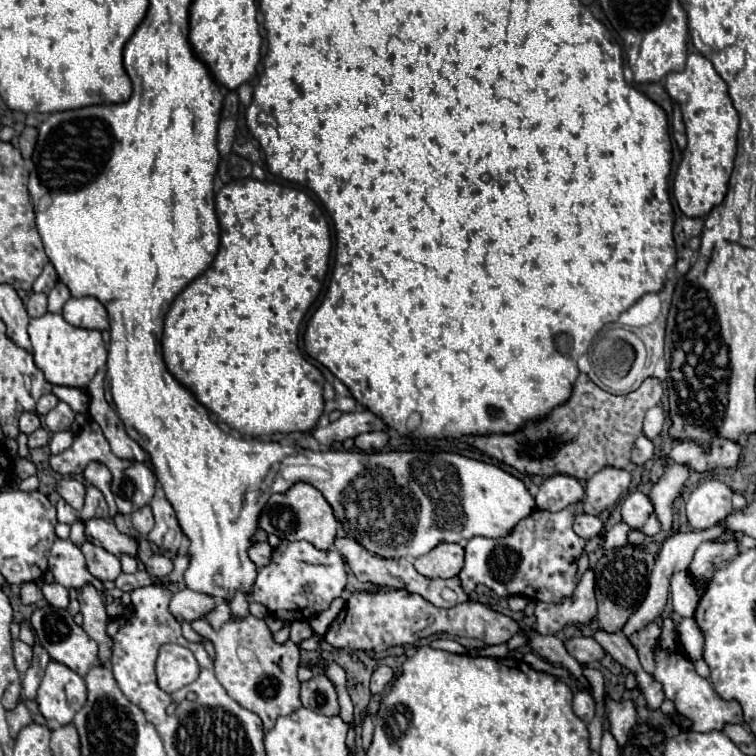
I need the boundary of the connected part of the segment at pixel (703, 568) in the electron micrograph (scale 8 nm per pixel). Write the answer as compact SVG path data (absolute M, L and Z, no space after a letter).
M705 541L695 553L689 571L693 577L705 577L709 581L711 571L715 571L715 567L723 567L723 563L729 563L737 553L739 553L739 547L733 541L727 541L727 543Z

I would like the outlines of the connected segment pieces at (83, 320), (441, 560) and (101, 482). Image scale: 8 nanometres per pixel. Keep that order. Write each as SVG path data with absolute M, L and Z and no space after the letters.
M83 297L83 299L69 299L63 307L63 317L81 329L95 329L95 331L107 331L109 329L109 317L105 307L93 299L93 297Z
M439 543L427 555L417 557L413 565L429 579L451 579L463 567L463 549L455 543Z
M93 461L93 463L89 463L87 469L83 471L83 479L85 479L87 483L95 485L95 487L105 495L105 501L107 501L107 505L109 505L111 517L117 515L117 507L115 507L113 493L111 493L111 471L109 471L105 465Z

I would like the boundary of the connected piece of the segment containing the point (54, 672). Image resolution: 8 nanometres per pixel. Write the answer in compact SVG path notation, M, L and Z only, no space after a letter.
M49 661L37 691L37 705L41 715L45 719L55 719L61 725L67 725L85 699L87 689L83 679L63 663Z

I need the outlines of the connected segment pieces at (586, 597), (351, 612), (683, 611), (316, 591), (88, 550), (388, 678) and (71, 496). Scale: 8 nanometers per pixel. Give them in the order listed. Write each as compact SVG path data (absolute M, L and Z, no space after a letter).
M587 571L571 597L565 597L559 603L537 603L537 631L559 633L569 625L589 625L597 615L595 601L595 577L593 571Z
M391 589L391 591L379 591L379 593L353 593L341 615L333 621L329 631L325 633L325 641L333 645L335 649L361 649L361 651L387 651L395 645L413 645L421 637L431 635L453 635L453 637L477 637L485 641L487 645L501 645L507 643L515 633L519 631L519 625L505 615L499 615L497 611L483 607L481 603L461 603L451 609L441 609L431 605L421 595L413 595L403 589Z
M677 571L671 577L671 599L673 599L675 611L681 617L693 617L699 597L697 597L697 591L695 591L689 571Z
M283 539L279 547L273 549L269 565L257 571L257 579L251 589L251 599L265 605L269 613L281 621L309 621L321 611L329 609L331 601L341 597L347 585L347 571L343 557L335 547L327 551L315 549L307 541L287 541Z
M83 543L81 551L87 559L89 573L99 581L115 581L121 573L121 563L115 555L105 551L103 547L95 547L93 543Z
M379 665L377 671L371 677L371 693L379 695L383 693L383 689L393 681L393 669L387 665Z
M67 477L57 483L57 493L75 509L79 511L83 507L85 499L85 483L77 477Z

